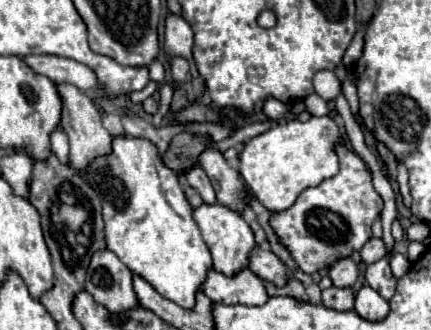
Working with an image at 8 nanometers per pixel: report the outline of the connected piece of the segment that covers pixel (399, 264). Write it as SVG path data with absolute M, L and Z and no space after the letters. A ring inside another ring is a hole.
M394 254L394 256L392 256L392 260L390 260L390 266L392 266L394 276L396 276L396 278L400 278L400 276L404 276L404 274L408 272L410 262L408 262L408 258L406 258L406 256L402 256L402 254Z

